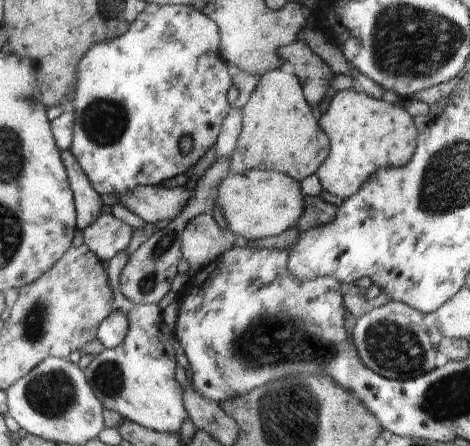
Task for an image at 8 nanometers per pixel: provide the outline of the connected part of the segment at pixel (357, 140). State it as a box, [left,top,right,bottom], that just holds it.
[316,88,418,199]

